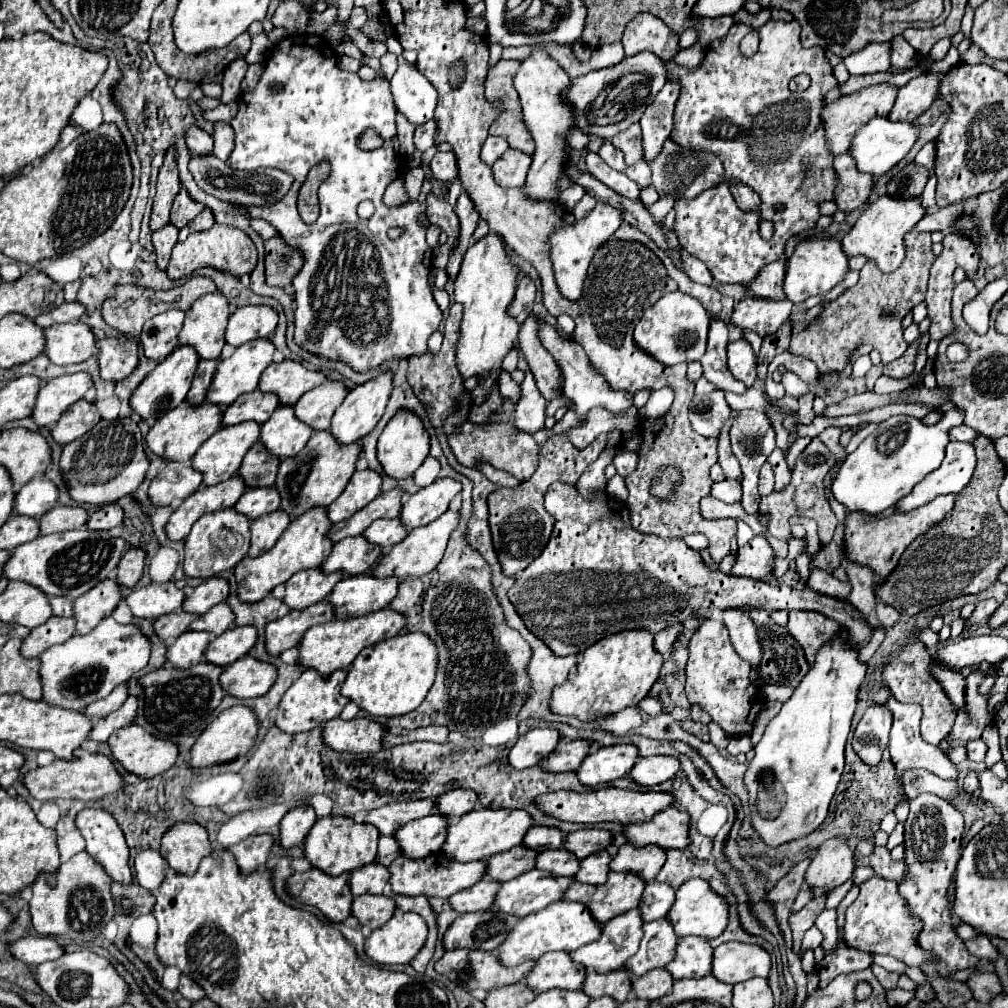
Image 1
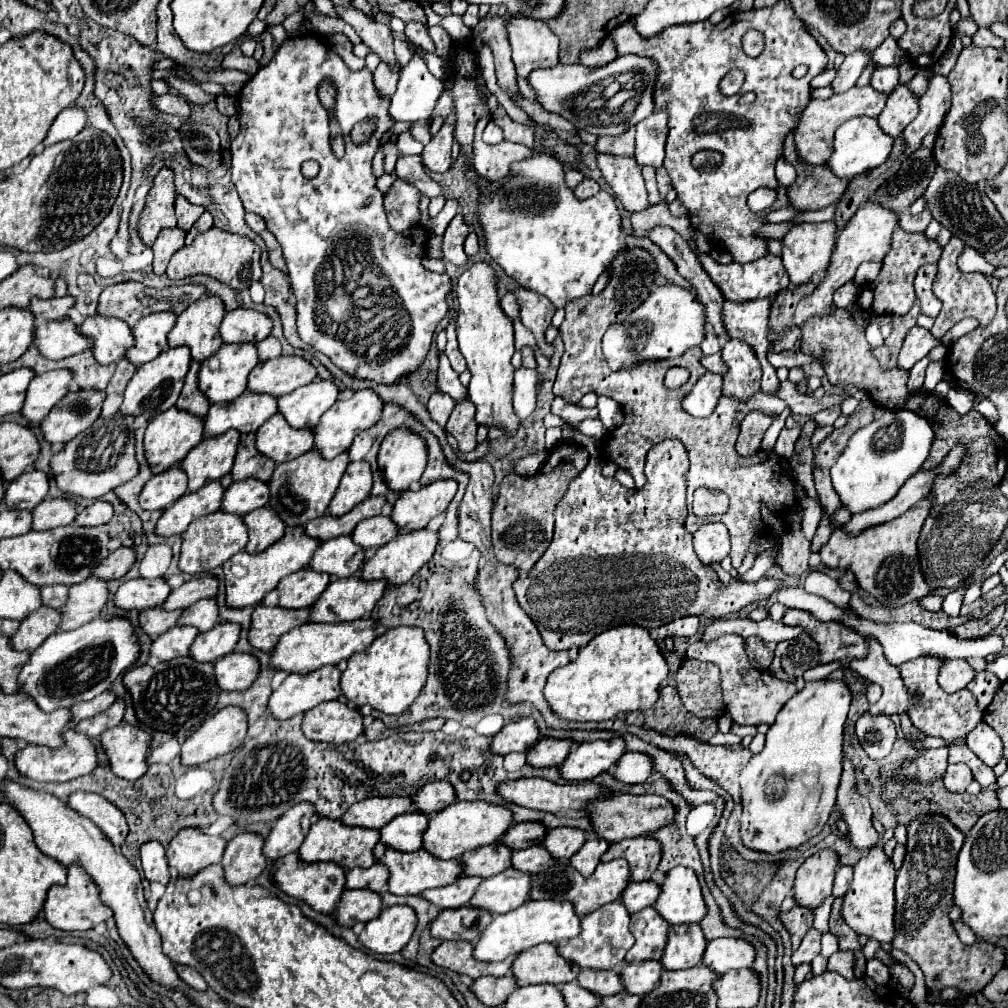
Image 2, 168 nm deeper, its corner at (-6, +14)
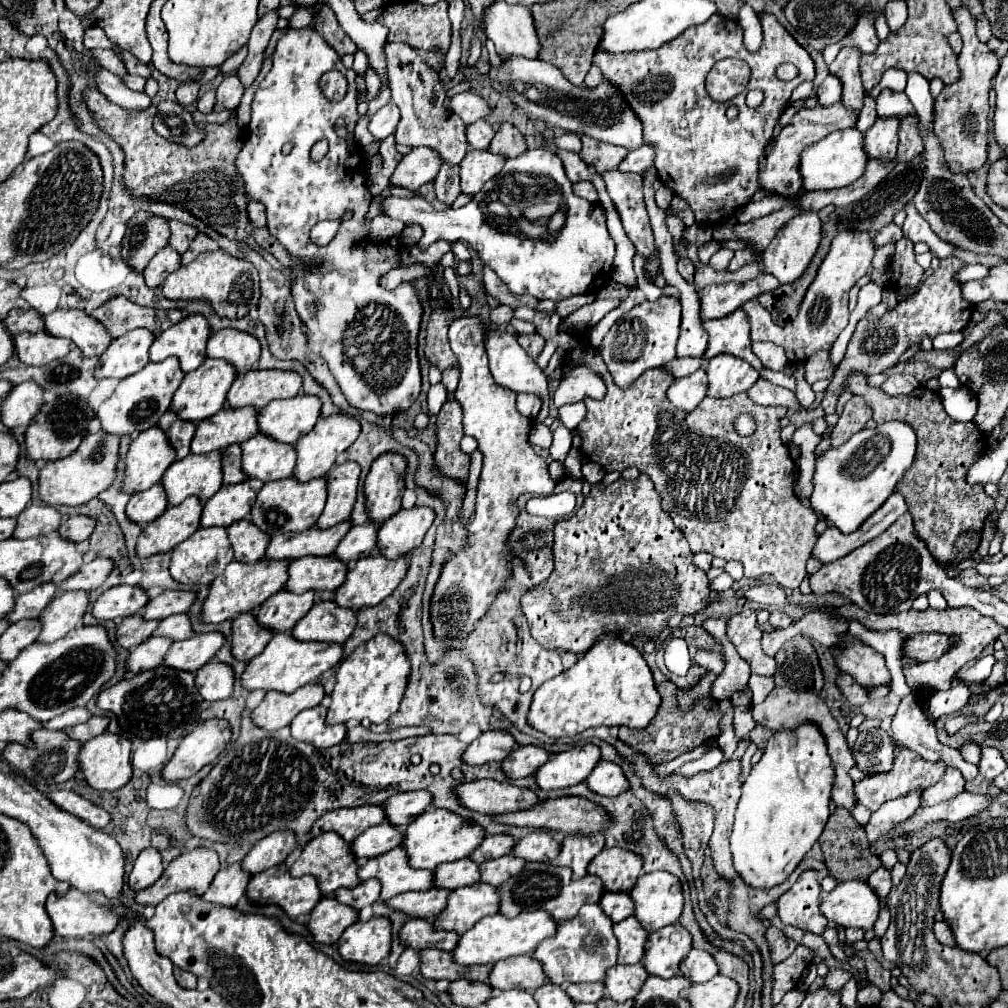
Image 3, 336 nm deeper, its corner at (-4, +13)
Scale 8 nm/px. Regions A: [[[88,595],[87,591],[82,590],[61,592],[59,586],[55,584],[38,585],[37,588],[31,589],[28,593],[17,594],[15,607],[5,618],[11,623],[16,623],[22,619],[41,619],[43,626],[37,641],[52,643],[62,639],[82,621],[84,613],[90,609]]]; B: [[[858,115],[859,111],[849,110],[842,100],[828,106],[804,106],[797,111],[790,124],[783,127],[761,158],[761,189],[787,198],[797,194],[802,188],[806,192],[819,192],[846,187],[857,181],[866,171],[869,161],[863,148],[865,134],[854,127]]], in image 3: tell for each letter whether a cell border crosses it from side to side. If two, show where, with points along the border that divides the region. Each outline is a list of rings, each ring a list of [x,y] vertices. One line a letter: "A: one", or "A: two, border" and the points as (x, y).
A: two, border (60, 591), (41, 610), (39, 618)
B: two, border (853, 127), (833, 130), (802, 151), (798, 158), (798, 171), (803, 187)

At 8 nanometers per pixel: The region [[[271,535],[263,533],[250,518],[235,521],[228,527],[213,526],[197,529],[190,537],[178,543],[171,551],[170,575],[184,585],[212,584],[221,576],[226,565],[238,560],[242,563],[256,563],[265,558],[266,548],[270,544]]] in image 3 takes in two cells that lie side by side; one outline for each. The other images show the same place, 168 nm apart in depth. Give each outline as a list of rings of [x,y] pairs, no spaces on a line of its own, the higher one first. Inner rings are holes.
[[[250,518],[240,519],[228,526],[228,538],[234,548],[234,559],[242,563],[256,563],[265,558],[271,535],[263,533]]]
[[[213,526],[197,529],[190,537],[178,543],[171,551],[170,575],[184,585],[212,584],[221,576],[226,565],[234,561],[234,548],[228,538],[228,527]]]

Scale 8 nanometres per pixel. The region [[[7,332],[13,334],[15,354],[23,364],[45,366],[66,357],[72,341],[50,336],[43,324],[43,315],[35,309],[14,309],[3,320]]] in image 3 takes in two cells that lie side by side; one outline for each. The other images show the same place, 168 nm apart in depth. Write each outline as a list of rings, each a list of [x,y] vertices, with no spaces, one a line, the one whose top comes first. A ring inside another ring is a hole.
[[[17,308],[10,311],[6,319],[3,320],[3,324],[6,325],[7,332],[13,336],[24,332],[39,333],[45,331],[43,315],[32,308],[27,310]]]
[[[46,330],[39,333],[24,332],[13,336],[15,354],[23,364],[45,366],[66,357],[72,341],[50,336]]]

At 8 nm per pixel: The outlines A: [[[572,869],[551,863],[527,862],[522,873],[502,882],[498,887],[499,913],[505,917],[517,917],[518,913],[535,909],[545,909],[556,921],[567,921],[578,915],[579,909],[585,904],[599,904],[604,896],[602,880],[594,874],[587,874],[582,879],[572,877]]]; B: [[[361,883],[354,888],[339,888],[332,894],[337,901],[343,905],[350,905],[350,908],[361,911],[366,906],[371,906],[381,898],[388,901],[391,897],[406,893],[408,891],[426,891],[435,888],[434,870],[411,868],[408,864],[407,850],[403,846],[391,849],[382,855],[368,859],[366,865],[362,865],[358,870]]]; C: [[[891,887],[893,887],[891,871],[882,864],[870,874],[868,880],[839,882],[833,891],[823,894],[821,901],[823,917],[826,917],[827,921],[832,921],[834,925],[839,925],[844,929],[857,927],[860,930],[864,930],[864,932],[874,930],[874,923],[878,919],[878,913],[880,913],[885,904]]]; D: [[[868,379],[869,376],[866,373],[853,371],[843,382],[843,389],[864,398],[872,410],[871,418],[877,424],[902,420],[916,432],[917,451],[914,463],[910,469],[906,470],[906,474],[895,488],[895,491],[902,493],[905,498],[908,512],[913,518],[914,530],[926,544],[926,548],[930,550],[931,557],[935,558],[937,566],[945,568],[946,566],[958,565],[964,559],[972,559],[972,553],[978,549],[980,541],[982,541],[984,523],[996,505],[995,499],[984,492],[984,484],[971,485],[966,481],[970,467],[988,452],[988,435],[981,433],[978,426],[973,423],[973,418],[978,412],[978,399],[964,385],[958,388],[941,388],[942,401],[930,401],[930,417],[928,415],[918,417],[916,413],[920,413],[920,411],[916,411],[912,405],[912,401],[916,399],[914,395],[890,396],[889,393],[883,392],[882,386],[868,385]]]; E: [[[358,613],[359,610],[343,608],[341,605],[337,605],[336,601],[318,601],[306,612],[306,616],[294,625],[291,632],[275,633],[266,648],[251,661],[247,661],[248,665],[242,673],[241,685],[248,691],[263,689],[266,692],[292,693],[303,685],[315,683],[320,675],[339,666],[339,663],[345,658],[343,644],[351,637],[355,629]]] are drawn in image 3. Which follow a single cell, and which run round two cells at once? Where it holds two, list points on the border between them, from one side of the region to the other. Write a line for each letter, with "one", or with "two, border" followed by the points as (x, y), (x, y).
A: one
B: two, border (361, 882), (374, 877), (380, 885), (380, 897)
C: two, border (867, 880), (875, 892), (883, 904)
D: two, border (942, 401), (943, 409), (951, 417), (957, 418), (960, 421), (972, 421)
E: two, border (291, 632), (296, 639), (300, 640), (323, 640), (342, 644)

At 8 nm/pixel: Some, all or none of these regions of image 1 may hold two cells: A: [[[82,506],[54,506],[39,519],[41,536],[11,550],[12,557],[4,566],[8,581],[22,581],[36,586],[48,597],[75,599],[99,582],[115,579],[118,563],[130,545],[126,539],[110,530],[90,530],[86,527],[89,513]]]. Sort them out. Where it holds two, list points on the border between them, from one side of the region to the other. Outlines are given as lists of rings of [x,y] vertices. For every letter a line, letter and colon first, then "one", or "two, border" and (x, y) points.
A: two, border (85, 527), (63, 531), (41, 535)

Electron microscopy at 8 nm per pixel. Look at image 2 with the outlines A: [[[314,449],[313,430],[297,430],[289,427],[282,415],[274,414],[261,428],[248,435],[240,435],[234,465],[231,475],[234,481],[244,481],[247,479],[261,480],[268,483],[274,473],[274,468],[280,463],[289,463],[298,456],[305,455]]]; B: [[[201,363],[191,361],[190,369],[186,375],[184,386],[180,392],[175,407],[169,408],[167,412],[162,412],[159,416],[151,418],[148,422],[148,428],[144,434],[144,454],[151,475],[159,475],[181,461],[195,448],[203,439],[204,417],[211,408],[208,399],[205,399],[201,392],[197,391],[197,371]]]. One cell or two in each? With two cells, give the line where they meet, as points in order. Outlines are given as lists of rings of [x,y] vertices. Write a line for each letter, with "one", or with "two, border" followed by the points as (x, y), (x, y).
A: two, border (255, 433), (254, 445), (256, 450), (276, 464)
B: two, border (174, 407), (178, 410), (187, 411), (193, 417), (202, 419)

